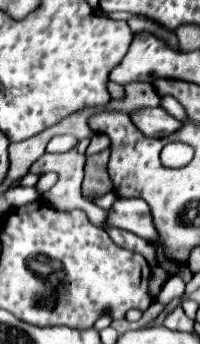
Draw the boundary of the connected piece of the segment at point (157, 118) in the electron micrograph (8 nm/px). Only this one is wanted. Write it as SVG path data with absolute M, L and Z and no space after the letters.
M143 108L139 112L133 112L131 118L133 118L133 124L143 134L153 136L153 138L169 136L169 134L177 132L183 126L183 122L175 120L173 116L169 116L163 108Z

